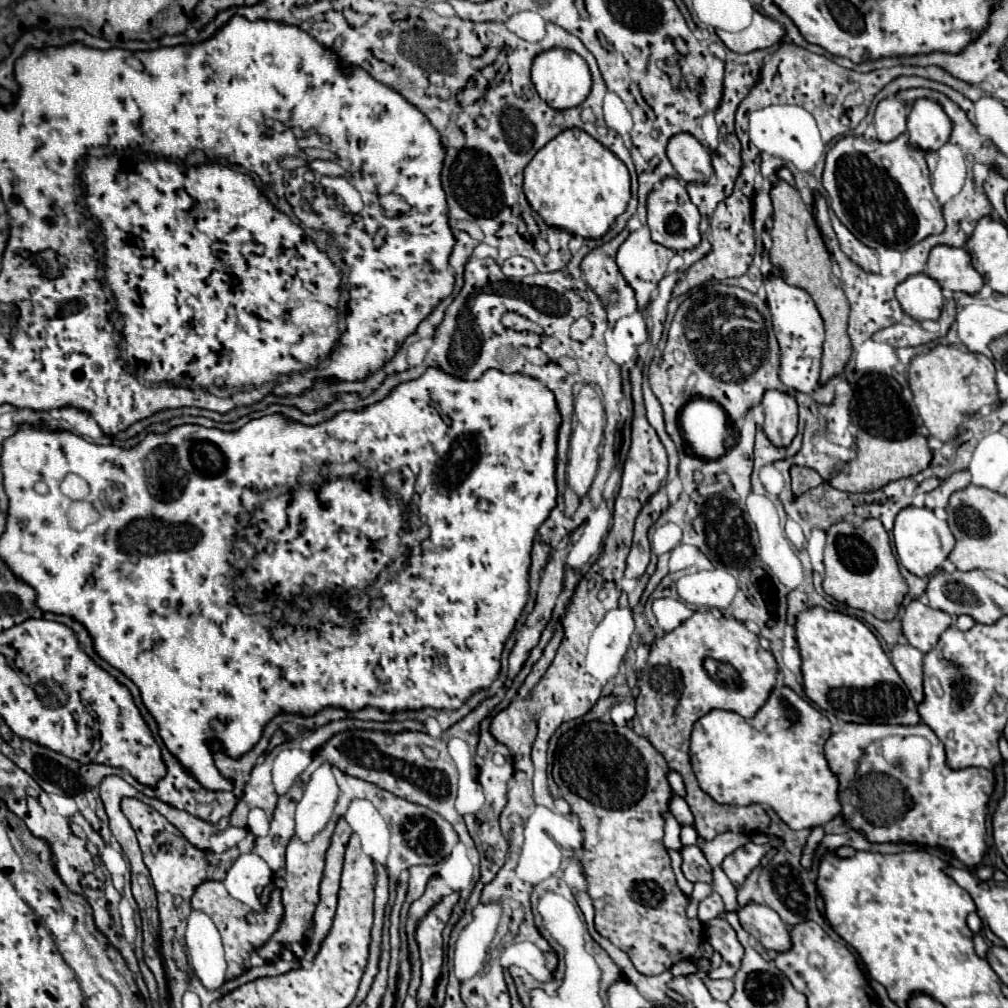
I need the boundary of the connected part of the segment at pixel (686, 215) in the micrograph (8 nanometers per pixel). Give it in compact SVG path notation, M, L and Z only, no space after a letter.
M663 179L649 195L647 199L647 225L651 231L651 239L667 249L673 251L687 251L687 249L695 249L701 241L701 233L699 233L699 211L697 207L693 207L687 191L685 191L685 183L681 179Z

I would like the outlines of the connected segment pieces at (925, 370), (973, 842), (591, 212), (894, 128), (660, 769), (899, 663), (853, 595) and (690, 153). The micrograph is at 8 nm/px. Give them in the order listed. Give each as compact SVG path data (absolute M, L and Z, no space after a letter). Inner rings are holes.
M937 345L927 355L913 357L909 367L909 387L923 423L939 441L953 439L963 415L975 415L981 407L995 407L999 403L993 361L985 355L973 355L971 351L949 345Z
M845 723L837 733L833 733L825 743L825 757L829 763L829 769L839 779L839 801L843 805L843 819L845 823L863 833L867 841L871 843L907 843L907 845L919 845L919 847L931 847L931 849L949 849L955 859L959 859L967 867L975 867L983 861L987 853L987 801L993 793L993 773L981 767L967 767L953 771L945 765L945 747L933 735L933 731L925 725L857 725L857 723ZM893 735L925 735L931 743L929 753L929 767L917 777L911 779L903 765L889 763L881 753L881 741L885 737Z
M573 127L563 131L555 139L551 139L545 147L541 147L535 153L535 157L525 167L523 193L531 209L537 211L549 227L559 227L583 239L601 239L609 231L609 227L615 223L615 219L627 209L627 203L631 197L629 171L607 147L601 147L601 143L597 143L591 135Z
M883 99L875 111L877 139L887 143L907 131L907 107L897 99Z
M603 721L579 723L563 733L557 741L553 761L553 779L559 785L561 797L579 817L585 835L581 867L595 905L595 929L625 951L635 969L643 975L659 975L679 961L697 959L699 945L705 939L703 923L689 919L685 913L691 899L677 887L671 859L663 845L663 815L669 811L673 797L667 773L667 761L645 737L637 735L631 727L617 727Z
M895 645L891 651L891 663L905 681L915 703L923 701L923 653L911 645Z
M865 519L863 525L853 525L851 521L839 521L833 527L829 527L827 529L827 545L825 545L825 553L823 553L823 565L825 565L823 589L829 597L833 597L835 601L845 603L853 609L867 611L867 613L875 615L877 619L883 619L883 621L895 619L895 615L901 607L901 601L907 595L907 583L903 581L903 577L899 573L897 559L891 551L889 535L881 527L881 521Z
M679 133L669 141L667 157L685 183L707 183L713 175L709 151L689 133Z

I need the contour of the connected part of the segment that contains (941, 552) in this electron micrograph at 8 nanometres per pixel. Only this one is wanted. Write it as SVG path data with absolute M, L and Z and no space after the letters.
M905 507L905 511L901 511L895 519L893 537L895 537L895 549L897 549L897 557L899 557L901 565L917 577L929 577L937 569L941 569L941 563L949 557L949 553L955 545L955 537L951 533L947 521L937 519L937 515L925 507L921 507L921 509Z

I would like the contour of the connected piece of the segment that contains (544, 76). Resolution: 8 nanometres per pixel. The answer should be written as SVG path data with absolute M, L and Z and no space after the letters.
M549 49L541 55L537 55L533 61L531 79L533 79L533 85L539 93L539 97L557 111L581 105L591 91L591 73L589 73L585 59L579 57L577 53L565 51L565 49Z

